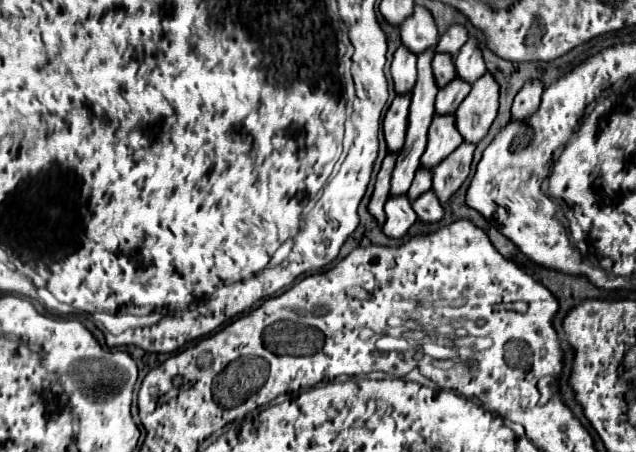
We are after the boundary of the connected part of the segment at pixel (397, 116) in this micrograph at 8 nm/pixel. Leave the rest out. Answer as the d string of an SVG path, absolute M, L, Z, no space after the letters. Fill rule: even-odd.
M411 93L407 95L397 95L393 103L389 105L385 119L383 119L383 131L385 131L385 141L389 151L399 151L405 141L405 131L407 131L407 113L409 113L409 101Z

